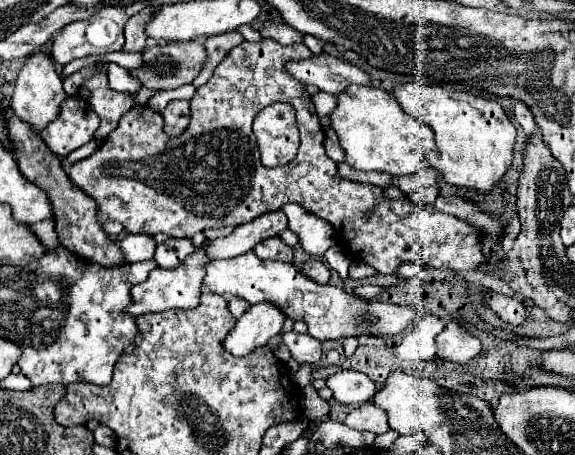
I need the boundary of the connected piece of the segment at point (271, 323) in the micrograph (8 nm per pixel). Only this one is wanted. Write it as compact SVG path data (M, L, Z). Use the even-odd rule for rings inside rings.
M267 302L251 306L227 334L223 348L233 356L245 356L255 348L265 346L275 334L279 334L283 322L285 318L279 310L275 310L275 306L267 306Z

